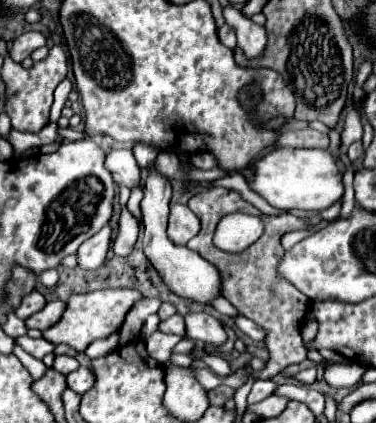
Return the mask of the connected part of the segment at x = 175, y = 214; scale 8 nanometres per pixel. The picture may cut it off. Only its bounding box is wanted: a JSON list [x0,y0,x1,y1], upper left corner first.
[168,203,200,245]

